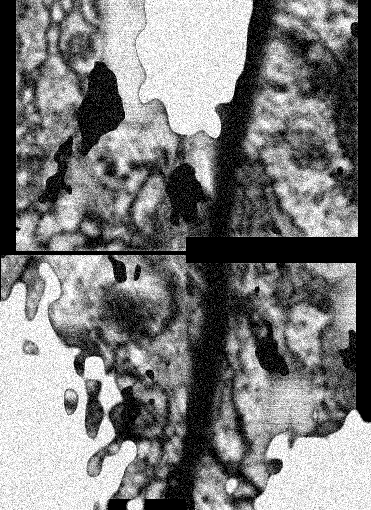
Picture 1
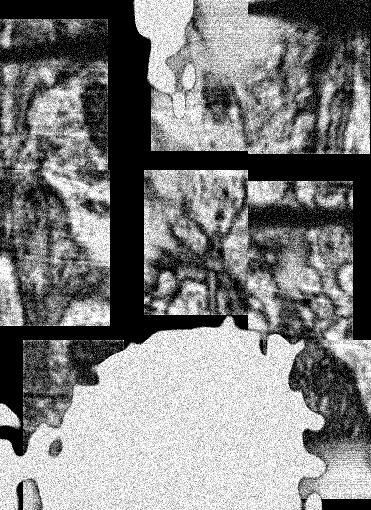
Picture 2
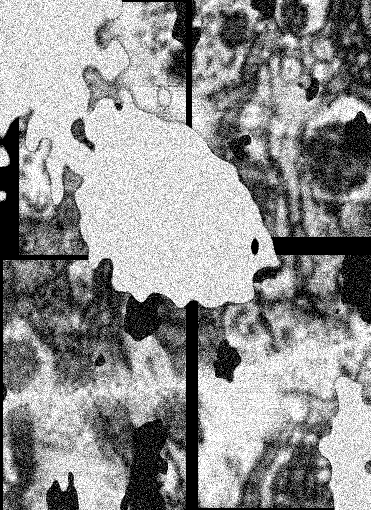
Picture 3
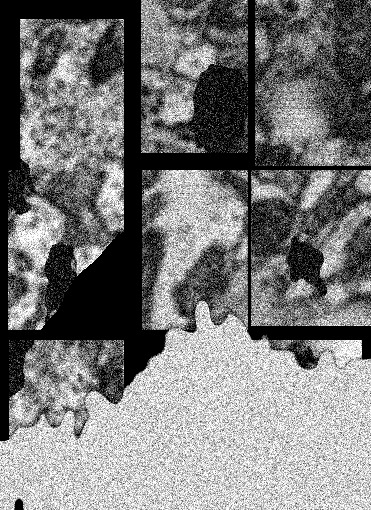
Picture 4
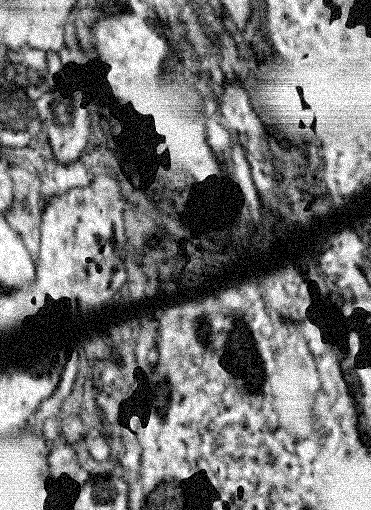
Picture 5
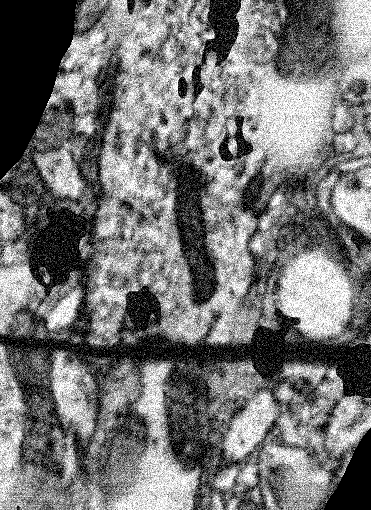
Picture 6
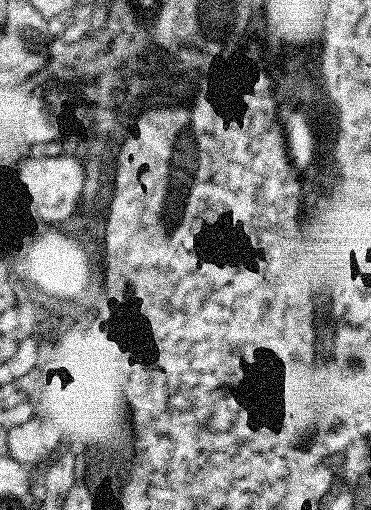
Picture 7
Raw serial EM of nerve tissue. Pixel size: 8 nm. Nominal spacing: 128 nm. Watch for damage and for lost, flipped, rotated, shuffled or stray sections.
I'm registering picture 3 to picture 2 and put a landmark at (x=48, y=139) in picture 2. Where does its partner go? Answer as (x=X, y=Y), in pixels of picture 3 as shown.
(x=225, y=19)

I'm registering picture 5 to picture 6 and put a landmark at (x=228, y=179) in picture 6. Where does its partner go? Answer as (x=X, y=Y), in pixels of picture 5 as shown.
(x=201, y=361)

